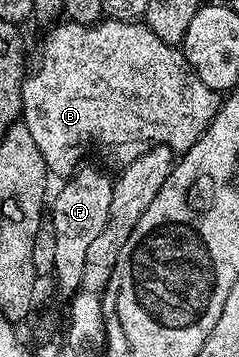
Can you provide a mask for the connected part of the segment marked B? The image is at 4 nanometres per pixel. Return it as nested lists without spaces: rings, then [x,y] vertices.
[[[104,18],[98,23],[73,23],[70,21],[59,21],[55,27],[43,39],[43,48],[39,51],[39,60],[35,63],[35,68],[28,70],[23,76],[23,88],[21,89],[21,101],[23,102],[23,113],[21,122],[25,129],[29,129],[29,134],[33,137],[33,142],[37,144],[37,149],[41,149],[41,157],[45,157],[45,165],[52,176],[63,175],[70,177],[75,174],[80,166],[79,158],[83,155],[86,147],[99,147],[99,151],[111,163],[126,165],[133,162],[137,157],[141,157],[149,149],[154,147],[168,147],[173,153],[182,153],[194,145],[203,136],[205,129],[215,120],[215,114],[219,112],[221,102],[220,92],[209,89],[197,73],[191,71],[191,66],[185,61],[182,50],[175,49],[172,55],[167,55],[163,63],[169,70],[175,71],[172,75],[147,75],[147,51],[164,50],[165,45],[159,37],[142,21],[128,21],[125,19]]]

